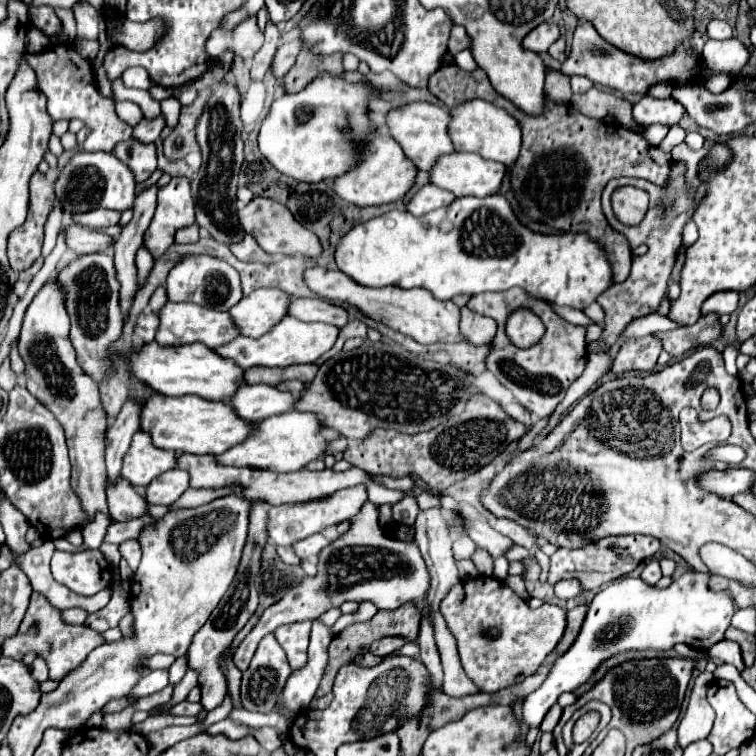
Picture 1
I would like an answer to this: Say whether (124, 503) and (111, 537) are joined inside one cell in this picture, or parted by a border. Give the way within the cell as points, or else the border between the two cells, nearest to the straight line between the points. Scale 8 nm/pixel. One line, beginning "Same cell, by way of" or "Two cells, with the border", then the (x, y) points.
Two cells, with the border (112, 520), (115, 522), (125, 522), (131, 519), (136, 519), (137, 517), (142, 517), (144, 514), (146, 514)

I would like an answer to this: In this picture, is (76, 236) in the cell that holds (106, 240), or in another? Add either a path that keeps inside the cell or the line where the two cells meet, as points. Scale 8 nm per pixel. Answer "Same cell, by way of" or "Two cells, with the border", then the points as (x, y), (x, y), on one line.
Same cell, by way of (91, 239)

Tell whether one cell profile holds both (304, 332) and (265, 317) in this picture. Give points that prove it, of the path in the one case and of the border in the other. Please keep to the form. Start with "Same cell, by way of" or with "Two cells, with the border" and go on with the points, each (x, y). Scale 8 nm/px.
Two cells, with the border (241, 335), (254, 338), (262, 337), (286, 318), (288, 314)

